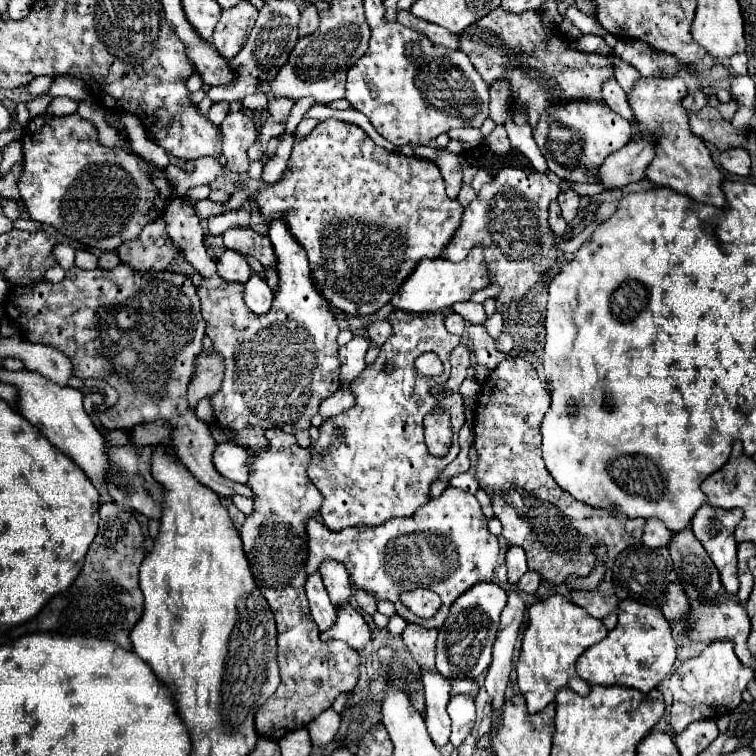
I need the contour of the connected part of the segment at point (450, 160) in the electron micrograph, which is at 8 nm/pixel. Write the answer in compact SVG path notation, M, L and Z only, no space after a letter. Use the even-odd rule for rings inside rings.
M438 150L438 156L434 158L434 164L440 168L440 174L446 182L446 194L448 198L456 200L456 194L462 186L462 164L458 160L458 154L444 150Z

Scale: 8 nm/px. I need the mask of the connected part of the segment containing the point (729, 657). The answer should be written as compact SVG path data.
M712 642L706 646L706 650L686 660L668 680L674 702L670 712L670 724L672 730L684 730L684 726L706 720L706 718L720 718L722 714L728 714L742 702L742 692L746 690L746 684L752 680L754 670L748 666L742 666L742 662L736 658L734 648L730 642Z

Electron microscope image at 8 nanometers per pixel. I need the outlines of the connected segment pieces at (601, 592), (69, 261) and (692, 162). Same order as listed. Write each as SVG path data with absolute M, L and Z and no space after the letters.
M604 580L596 590L572 590L572 602L588 610L594 618L604 618L618 606L614 586L610 580Z
M56 244L54 250L52 250L58 266L62 266L64 270L72 268L74 266L74 248L72 246L66 246L66 244Z
M680 76L656 80L656 78L640 78L634 88L628 92L628 104L634 112L634 122L638 134L656 134L656 154L654 160L646 168L646 176L656 186L666 186L676 190L678 194L690 196L704 204L714 204L716 208L724 206L724 192L720 188L724 176L714 164L706 144L702 138L694 136L688 128L688 114L682 108L682 98L688 94L688 88Z

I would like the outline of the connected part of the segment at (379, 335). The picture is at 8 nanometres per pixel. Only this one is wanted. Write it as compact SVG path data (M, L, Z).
M378 320L370 324L370 346L382 348L382 344L392 334L392 326L388 326L388 320Z

